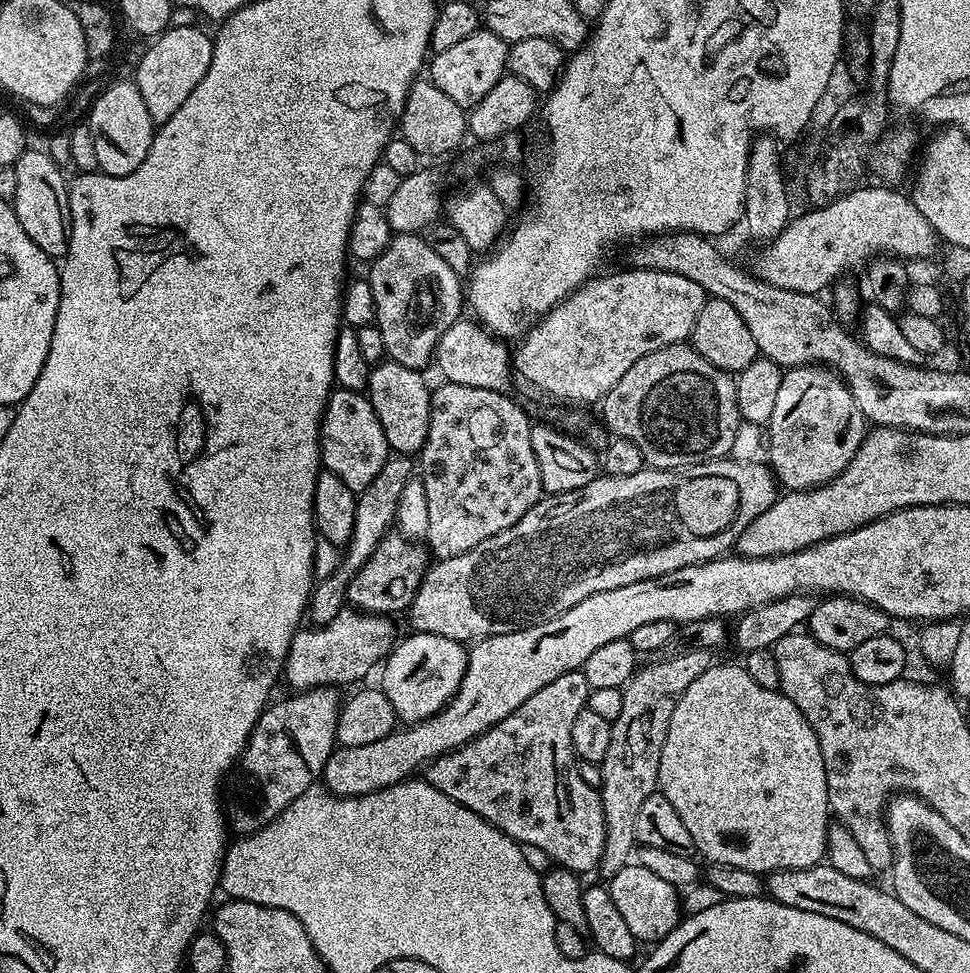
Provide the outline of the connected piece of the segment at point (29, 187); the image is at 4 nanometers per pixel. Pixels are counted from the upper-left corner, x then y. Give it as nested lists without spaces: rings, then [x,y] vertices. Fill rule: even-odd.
[[[26,148],[15,162],[18,174],[18,190],[14,207],[22,230],[30,234],[34,246],[47,256],[62,258],[68,253],[68,234],[72,230],[70,206],[68,205],[68,184],[64,180],[62,168],[56,165],[45,149]]]

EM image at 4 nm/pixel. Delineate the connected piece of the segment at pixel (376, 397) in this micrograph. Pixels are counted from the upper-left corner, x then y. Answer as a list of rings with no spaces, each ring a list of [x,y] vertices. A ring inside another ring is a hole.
[[[381,362],[369,371],[366,395],[369,402],[374,406],[374,414],[378,414],[378,422],[382,426],[382,434],[386,434],[386,442],[389,449],[396,454],[416,454],[424,447],[428,437],[428,423],[430,422],[430,399],[429,385],[424,385],[424,380],[415,368],[407,368],[401,364]]]

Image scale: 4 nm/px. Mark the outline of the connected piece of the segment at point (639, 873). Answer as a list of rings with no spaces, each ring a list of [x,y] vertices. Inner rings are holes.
[[[629,862],[622,870],[618,870],[618,874],[614,874],[614,878],[607,885],[607,890],[614,898],[614,906],[618,906],[626,926],[630,926],[630,934],[634,934],[637,942],[655,942],[666,938],[666,934],[670,934],[670,930],[674,930],[682,919],[682,896],[678,889],[670,886],[670,882],[663,878],[657,878],[652,871],[646,870],[638,863]]]

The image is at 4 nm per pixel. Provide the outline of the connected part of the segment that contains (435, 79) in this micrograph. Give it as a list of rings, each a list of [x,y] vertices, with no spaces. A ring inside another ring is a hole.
[[[487,30],[470,34],[470,38],[462,38],[462,42],[450,46],[450,50],[442,50],[431,57],[432,84],[438,86],[442,94],[447,94],[452,101],[458,102],[458,106],[462,106],[465,110],[474,107],[490,92],[494,82],[498,82],[506,75],[508,45],[507,40],[498,38],[498,34]]]

